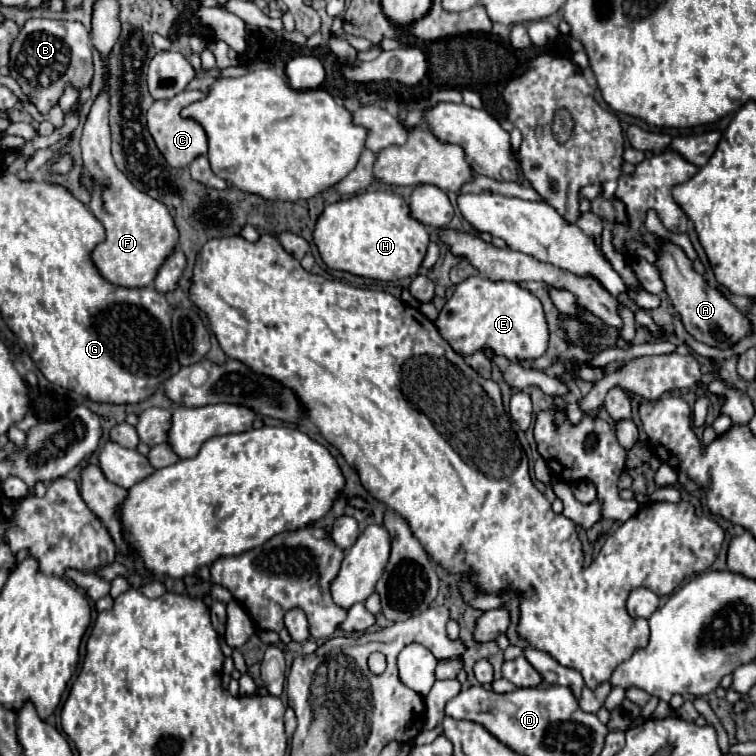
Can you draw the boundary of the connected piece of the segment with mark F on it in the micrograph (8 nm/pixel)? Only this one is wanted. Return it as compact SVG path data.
M109 86L101 88L83 124L81 154L83 154L83 168L91 178L95 178L89 208L95 214L95 218L103 222L107 232L107 240L93 250L95 266L101 270L103 278L107 278L115 286L123 288L151 286L159 268L173 254L177 246L177 228L169 210L155 198L149 198L149 194L137 190L125 178L125 174L117 170L111 158Z

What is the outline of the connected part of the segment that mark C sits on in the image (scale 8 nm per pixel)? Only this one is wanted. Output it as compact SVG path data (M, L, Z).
M183 90L181 94L175 94L171 100L155 100L151 104L151 108L147 110L147 128L149 128L149 132L151 132L151 136L153 136L155 144L157 144L157 148L165 156L165 160L171 166L175 166L175 168L187 166L197 156L207 154L207 136L205 136L205 130L195 120L187 120L187 118L179 116L179 112L185 106L189 106L195 100L201 100L203 96L205 96L203 92Z

